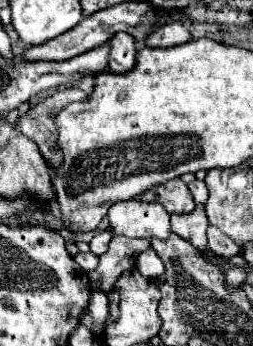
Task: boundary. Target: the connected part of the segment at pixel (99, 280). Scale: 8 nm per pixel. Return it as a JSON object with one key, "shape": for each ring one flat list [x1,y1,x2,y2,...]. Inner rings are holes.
{"shape":[[114,237,110,241,108,251,100,257,98,267,88,273,90,283,92,283,92,291,98,289,108,293,114,287,114,281,126,271,130,269,130,257,136,259,142,251,148,249,148,243,142,239,128,239,128,237]]}

